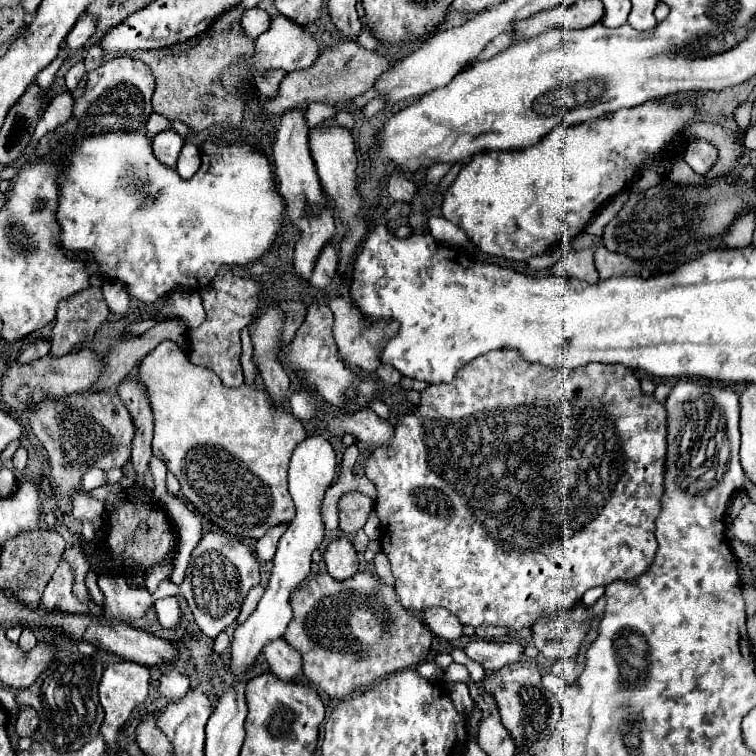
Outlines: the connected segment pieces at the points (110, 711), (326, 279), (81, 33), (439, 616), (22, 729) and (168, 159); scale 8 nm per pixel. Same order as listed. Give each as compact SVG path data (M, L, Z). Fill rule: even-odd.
M121 661L115 665L109 665L101 677L99 683L99 701L105 709L105 721L101 725L101 735L105 737L105 743L111 751L117 751L117 731L123 727L123 723L129 719L131 711L141 705L147 699L149 689L149 671L147 667L141 667L131 661Z
M325 245L325 249L321 251L315 271L311 275L311 285L315 289L325 289L331 285L333 277L337 271L337 251L333 249L333 245Z
M89 13L81 15L81 19L75 23L71 33L67 35L67 51L65 51L63 63L67 63L75 53L79 53L87 45L89 37L95 33L95 25L97 25L97 19L93 15Z
M439 607L425 609L423 621L425 621L425 625L429 625L429 629L431 629L437 637L443 637L443 639L447 639L447 641L459 639L459 637L463 635L463 625L461 625L461 621L459 621L455 615L451 615L447 609L439 609Z
M21 707L15 727L17 727L17 733L21 737L31 737L37 731L37 727L39 727L37 711L33 711L33 707Z
M167 129L153 139L153 153L157 155L157 161L165 163L165 167L173 169L179 157L179 151L183 147L183 137L177 135L173 129Z

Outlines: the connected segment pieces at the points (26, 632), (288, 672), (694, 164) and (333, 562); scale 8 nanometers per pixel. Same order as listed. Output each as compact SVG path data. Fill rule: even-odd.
M23 629L23 633L21 633L21 639L19 639L19 647L21 647L23 651L31 651L35 645L37 645L35 631L33 631L33 629Z
M277 639L269 643L263 649L263 655L267 659L267 665L271 673L281 677L283 681L301 681L303 671L301 671L301 655L297 649L289 647L285 639Z
M697 139L691 141L687 147L687 155L685 155L685 163L699 175L705 175L715 163L717 163L719 151L715 145L711 145L709 141Z
M347 539L331 541L327 545L323 559L325 559L325 565L327 565L327 573L337 581L345 581L345 579L353 577L359 569L357 551Z

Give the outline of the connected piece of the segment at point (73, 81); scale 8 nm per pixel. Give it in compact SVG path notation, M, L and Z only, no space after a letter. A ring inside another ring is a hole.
M79 61L79 63L75 63L71 69L69 69L69 73L65 75L65 83L67 83L67 89L69 91L73 91L75 87L77 87L77 83L81 81L81 77L85 75L85 67L83 67L83 63Z

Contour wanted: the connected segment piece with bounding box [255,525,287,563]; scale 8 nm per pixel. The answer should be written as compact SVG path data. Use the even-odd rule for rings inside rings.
M277 525L277 527L271 527L255 545L255 553L259 557L259 561L271 561L273 555L275 555L275 549L277 549L277 543L281 539L281 535L285 533L287 525Z

